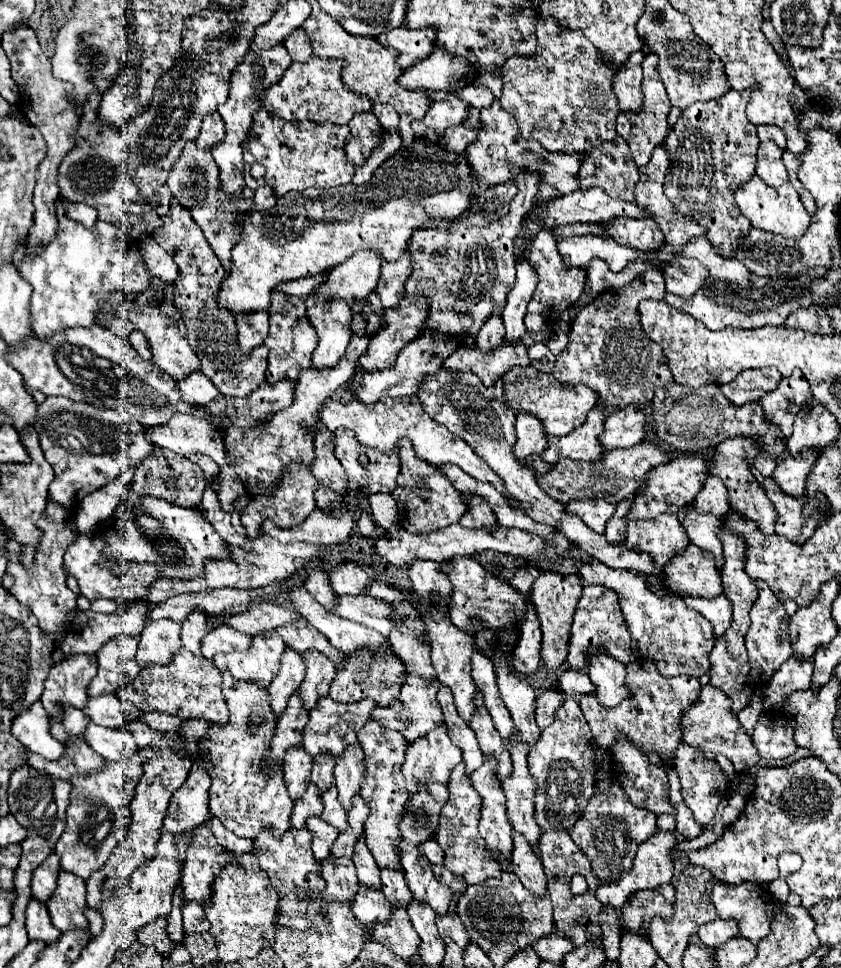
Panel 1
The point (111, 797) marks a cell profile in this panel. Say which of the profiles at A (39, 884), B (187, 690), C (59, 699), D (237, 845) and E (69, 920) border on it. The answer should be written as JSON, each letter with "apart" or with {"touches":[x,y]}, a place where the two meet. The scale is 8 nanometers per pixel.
{"A":{"touches":[59,860]},"B":"apart","C":"apart","D":"apart","E":{"touches":[74,874]}}

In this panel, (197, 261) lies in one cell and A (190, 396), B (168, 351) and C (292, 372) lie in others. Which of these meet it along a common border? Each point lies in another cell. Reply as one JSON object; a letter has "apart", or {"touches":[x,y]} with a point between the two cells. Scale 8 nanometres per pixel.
{"A":{"touches":[212,382]},"B":{"touches":[192,349]},"C":{"touches":[267,361]}}

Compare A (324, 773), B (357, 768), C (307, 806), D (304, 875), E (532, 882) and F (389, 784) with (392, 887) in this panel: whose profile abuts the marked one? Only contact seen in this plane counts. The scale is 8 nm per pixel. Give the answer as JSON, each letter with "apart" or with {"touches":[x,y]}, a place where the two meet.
{"A":"apart","B":"apart","C":"apart","D":"apart","E":"apart","F":{"touches":[391,870]}}

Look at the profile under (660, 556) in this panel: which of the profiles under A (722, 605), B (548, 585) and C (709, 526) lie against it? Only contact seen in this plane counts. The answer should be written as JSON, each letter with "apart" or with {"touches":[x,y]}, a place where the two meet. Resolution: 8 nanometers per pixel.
{"A":"apart","B":"apart","C":{"touches":[686,533]}}

